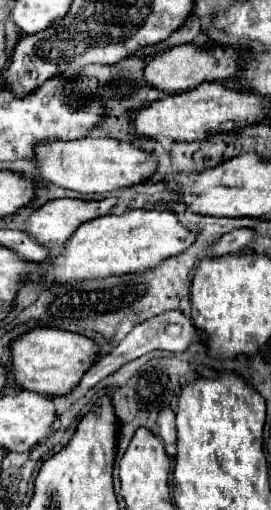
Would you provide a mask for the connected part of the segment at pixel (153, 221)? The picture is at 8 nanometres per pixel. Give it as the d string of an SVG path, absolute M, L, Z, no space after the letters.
M147 206L123 214L105 214L81 224L61 254L53 258L53 274L57 280L79 282L107 276L141 272L157 266L171 256L185 252L197 238L197 228L185 228L175 212L165 206Z

